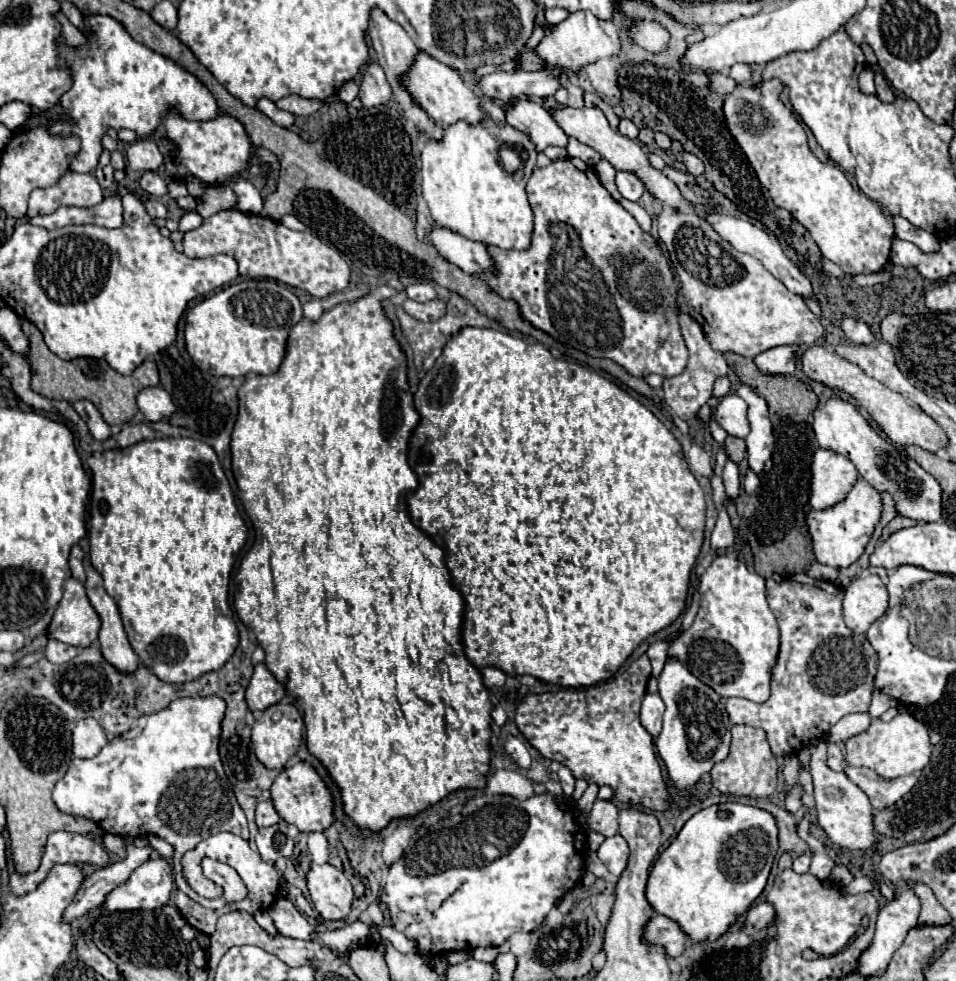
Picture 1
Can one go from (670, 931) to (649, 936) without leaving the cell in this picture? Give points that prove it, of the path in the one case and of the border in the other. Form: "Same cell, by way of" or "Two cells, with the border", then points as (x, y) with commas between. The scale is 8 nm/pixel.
Same cell, by way of (661, 940)

